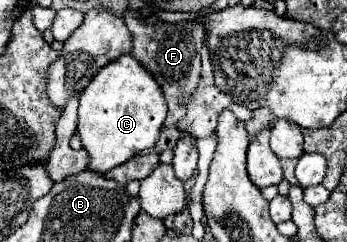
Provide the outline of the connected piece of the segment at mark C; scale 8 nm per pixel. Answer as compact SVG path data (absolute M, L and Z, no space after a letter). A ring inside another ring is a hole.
M122 54L106 64L84 88L78 108L78 136L90 154L90 170L104 174L132 156L150 150L160 136L166 112L160 84L132 54Z

